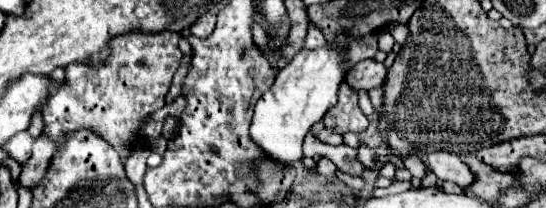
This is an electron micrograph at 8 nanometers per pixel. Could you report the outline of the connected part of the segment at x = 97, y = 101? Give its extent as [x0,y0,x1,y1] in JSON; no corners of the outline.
[43,31,181,161]

